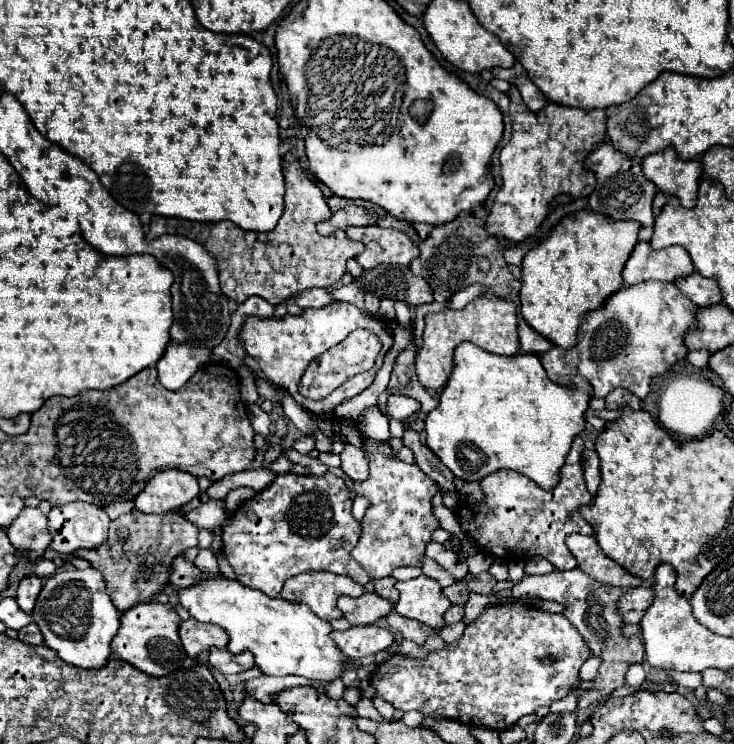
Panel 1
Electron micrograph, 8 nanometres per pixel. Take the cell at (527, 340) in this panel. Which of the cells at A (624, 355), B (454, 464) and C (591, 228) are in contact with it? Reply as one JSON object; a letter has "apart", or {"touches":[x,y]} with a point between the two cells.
{"A":{"touches":[548,350]},"B":{"touches":[530,352]},"C":{"touches":[537,331]}}

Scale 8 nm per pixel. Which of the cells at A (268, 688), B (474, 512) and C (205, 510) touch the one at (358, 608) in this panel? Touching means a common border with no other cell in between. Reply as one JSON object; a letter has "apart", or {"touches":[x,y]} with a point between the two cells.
{"A":"apart","B":"apart","C":"apart"}

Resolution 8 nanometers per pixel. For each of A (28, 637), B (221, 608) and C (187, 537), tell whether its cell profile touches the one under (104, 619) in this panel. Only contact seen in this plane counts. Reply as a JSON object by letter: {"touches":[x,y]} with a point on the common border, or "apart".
{"A":{"touches":[39,630]},"B":"apart","C":{"touches":[105,588]}}

